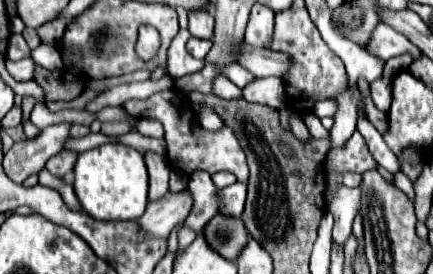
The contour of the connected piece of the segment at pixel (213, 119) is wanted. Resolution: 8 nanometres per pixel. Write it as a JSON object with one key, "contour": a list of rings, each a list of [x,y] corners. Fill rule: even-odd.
{"contour":[[[200,106],[198,108],[198,122],[206,130],[220,130],[224,126],[224,122],[220,120],[220,116],[214,110],[208,110],[208,106]]]}

